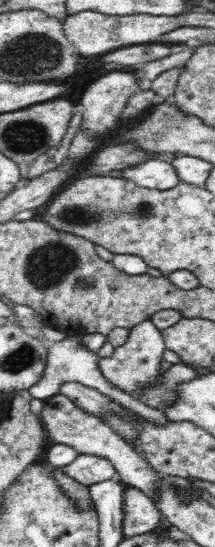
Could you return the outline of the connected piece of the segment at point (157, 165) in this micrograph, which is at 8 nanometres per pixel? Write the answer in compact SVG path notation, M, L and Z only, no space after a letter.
M149 160L141 166L127 168L123 170L123 176L143 188L154 190L171 190L183 183L172 163L159 160Z

